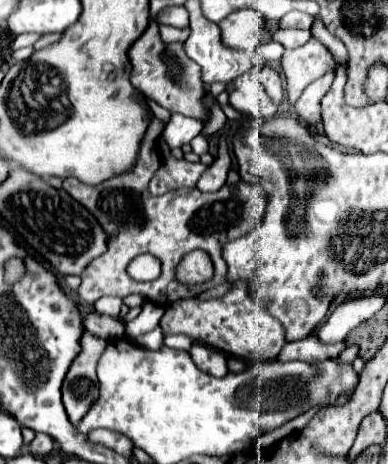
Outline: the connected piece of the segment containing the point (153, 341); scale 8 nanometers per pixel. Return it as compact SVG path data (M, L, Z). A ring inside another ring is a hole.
M158 326L158 328L154 328L154 330L150 330L150 332L142 334L142 336L138 336L136 342L138 342L142 348L148 348L148 350L160 350L160 348L164 346L162 338L164 338L164 332L162 332L162 328Z

